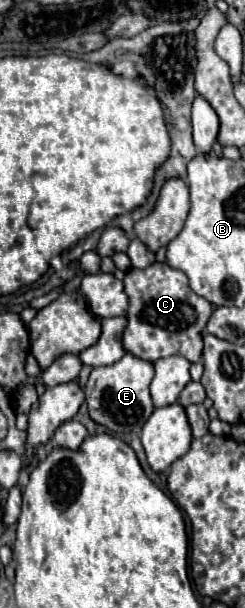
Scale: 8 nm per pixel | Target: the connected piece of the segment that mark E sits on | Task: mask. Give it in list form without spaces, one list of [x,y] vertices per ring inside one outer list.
[[[126,353],[118,363],[96,367],[90,373],[90,379],[84,387],[86,403],[90,407],[90,417],[108,427],[114,433],[132,433],[144,427],[144,421],[154,411],[154,403],[150,397],[150,383],[154,377],[154,365],[150,361],[140,361],[140,357],[132,357]]]

